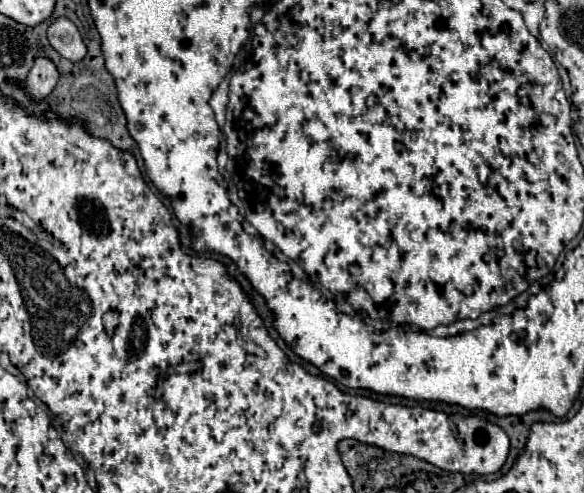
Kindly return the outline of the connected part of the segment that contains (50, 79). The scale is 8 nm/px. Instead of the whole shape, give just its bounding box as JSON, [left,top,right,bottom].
[26,59,58,103]

